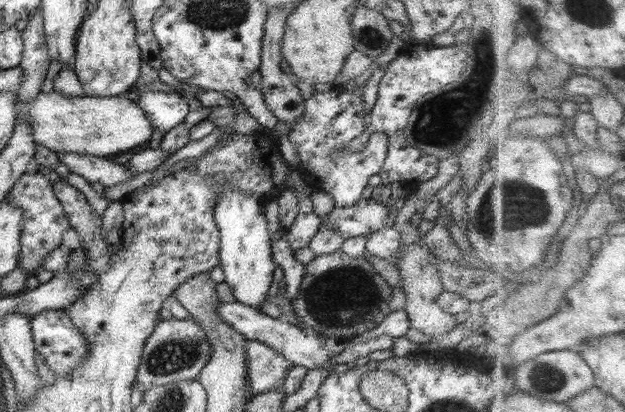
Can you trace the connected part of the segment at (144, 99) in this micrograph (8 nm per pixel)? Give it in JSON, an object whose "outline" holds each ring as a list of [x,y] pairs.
{"outline":[[[147,91],[139,94],[137,106],[143,110],[154,131],[169,131],[187,118],[191,109],[187,100],[176,91]]]}

